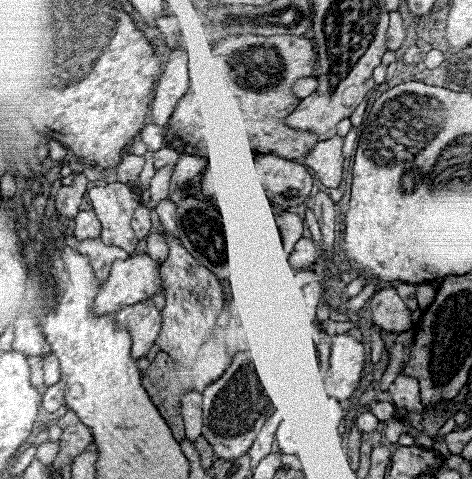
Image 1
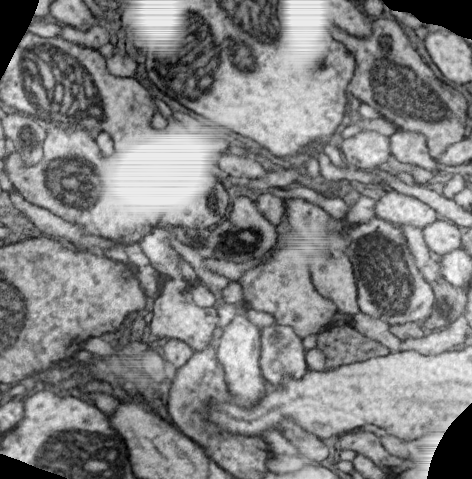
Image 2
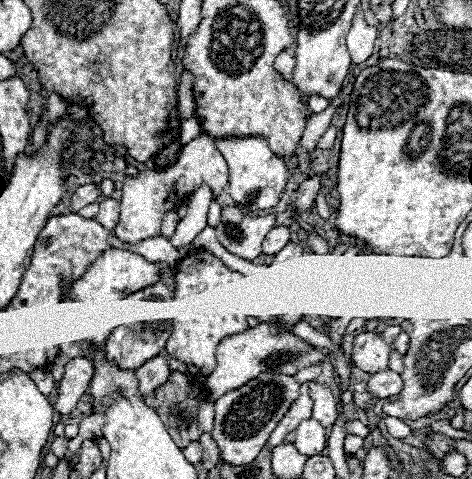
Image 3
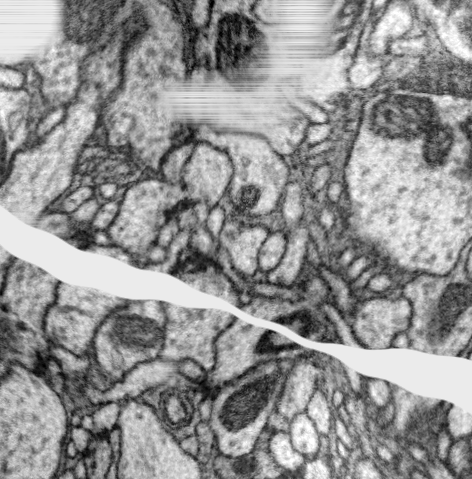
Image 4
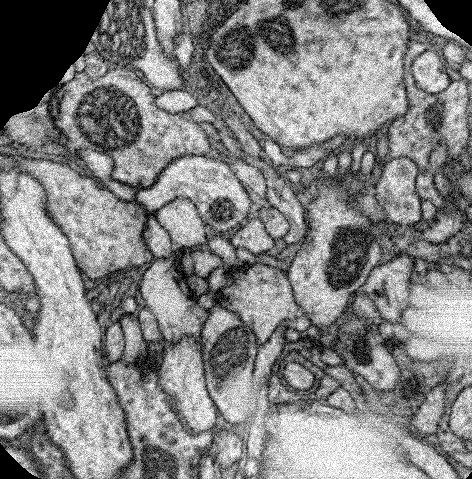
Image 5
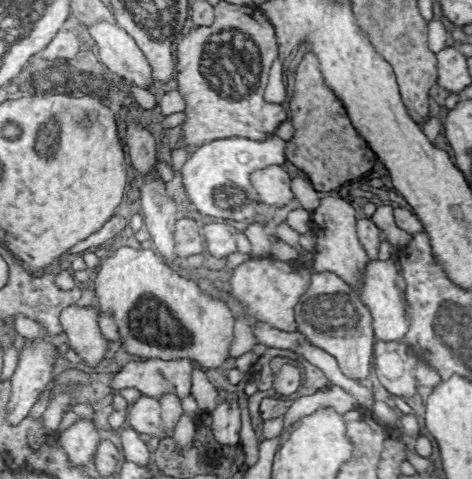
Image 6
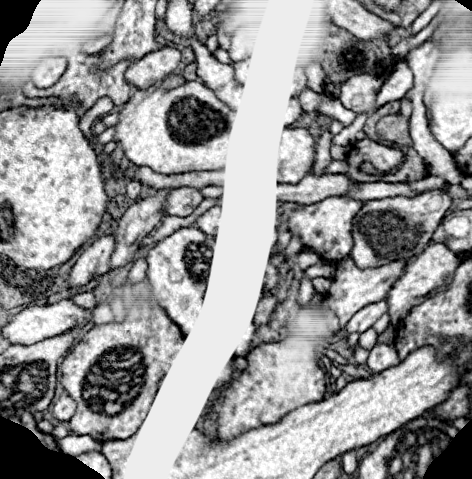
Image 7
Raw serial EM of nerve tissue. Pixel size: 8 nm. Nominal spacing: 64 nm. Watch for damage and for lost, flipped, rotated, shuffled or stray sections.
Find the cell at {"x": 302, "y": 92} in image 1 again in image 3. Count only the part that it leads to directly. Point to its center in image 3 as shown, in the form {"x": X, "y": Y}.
{"x": 284, "y": 63}

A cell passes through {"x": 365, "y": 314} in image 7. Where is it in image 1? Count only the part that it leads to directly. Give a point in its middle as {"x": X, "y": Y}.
{"x": 87, "y": 223}

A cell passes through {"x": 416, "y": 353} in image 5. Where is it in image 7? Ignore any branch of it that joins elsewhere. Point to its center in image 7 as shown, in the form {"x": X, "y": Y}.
{"x": 314, "y": 71}

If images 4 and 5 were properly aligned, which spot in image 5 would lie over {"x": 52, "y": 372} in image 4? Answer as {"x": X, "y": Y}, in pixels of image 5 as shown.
{"x": 204, "y": 465}

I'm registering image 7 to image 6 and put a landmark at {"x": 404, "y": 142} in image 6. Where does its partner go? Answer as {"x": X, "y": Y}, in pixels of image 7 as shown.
{"x": 337, "y": 428}

